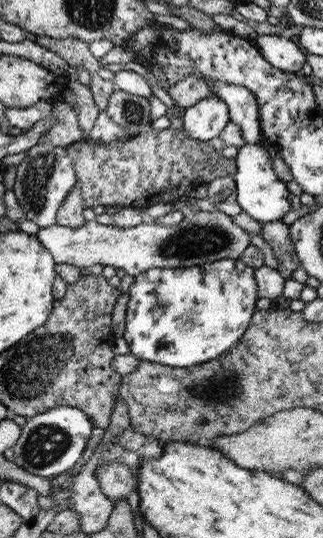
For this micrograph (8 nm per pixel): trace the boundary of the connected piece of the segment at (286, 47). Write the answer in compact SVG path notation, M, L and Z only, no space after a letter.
M284 35L257 36L253 43L271 67L294 73L305 63L304 52L294 38Z

